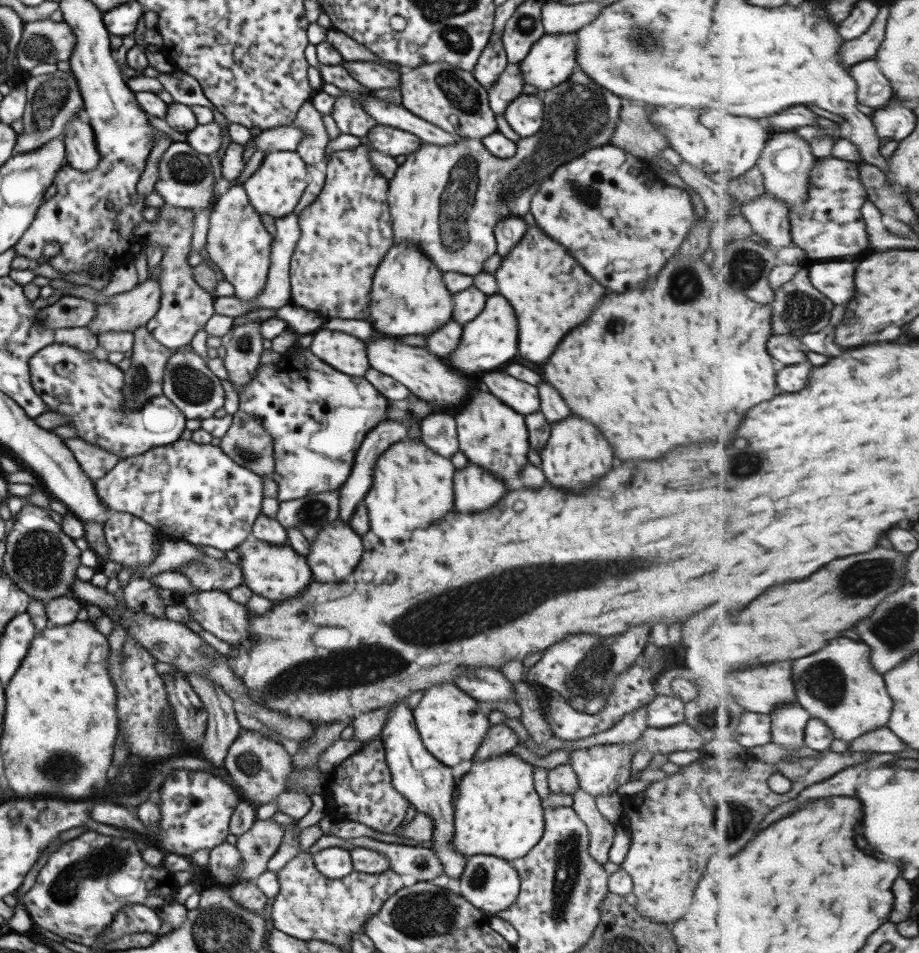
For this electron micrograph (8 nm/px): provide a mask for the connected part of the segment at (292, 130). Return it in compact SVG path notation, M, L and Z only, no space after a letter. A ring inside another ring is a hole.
M290 123L290 125L263 130L256 138L253 137L250 142L256 144L256 150L264 152L295 151L302 138L304 138L304 131Z

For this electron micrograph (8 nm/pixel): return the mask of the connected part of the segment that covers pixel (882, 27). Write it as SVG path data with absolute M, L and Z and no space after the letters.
M882 6L877 21L864 37L845 42L845 46L842 48L842 58L845 59L846 67L851 68L864 60L877 58L880 47L886 40L888 18L890 18L890 6Z

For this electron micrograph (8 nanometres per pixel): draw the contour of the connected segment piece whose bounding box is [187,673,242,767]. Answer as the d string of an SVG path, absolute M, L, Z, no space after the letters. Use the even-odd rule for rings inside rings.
M189 673L187 678L208 712L206 734L200 738L200 756L214 766L222 767L230 745L242 730L234 714L236 704L217 683L203 678L201 674Z

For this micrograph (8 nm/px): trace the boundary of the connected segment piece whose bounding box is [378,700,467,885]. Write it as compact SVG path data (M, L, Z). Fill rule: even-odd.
M402 700L390 708L388 720L378 736L384 742L387 765L391 772L392 785L398 793L412 803L417 812L426 813L434 819L434 834L432 836L432 850L440 863L444 865L444 873L451 878L451 884L462 877L466 867L467 857L454 850L454 817L455 806L452 806L453 787L458 780L452 776L452 768L443 765L433 754L430 754L421 741L413 718L413 710Z

